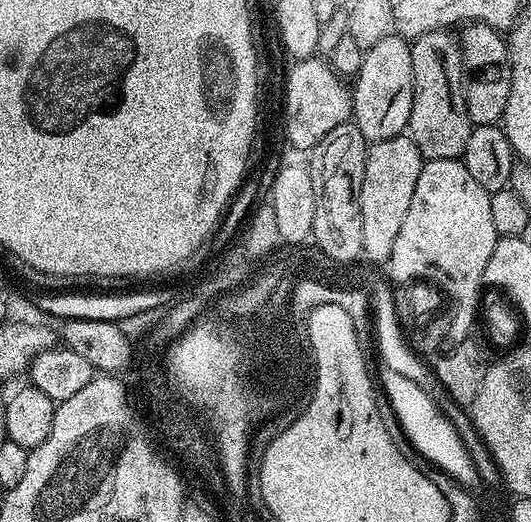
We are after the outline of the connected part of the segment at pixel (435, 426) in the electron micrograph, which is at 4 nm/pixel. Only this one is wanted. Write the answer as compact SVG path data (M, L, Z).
M384 368L382 372L382 392L389 395L389 403L397 415L405 435L413 443L413 447L418 451L420 457L450 475L456 485L462 485L468 491L480 488L481 482L477 467L473 463L469 451L465 451L465 443L461 443L457 431L437 404L436 398L430 397L421 387L417 387L417 383L413 383L413 379L405 379L405 375L401 375L397 371Z

